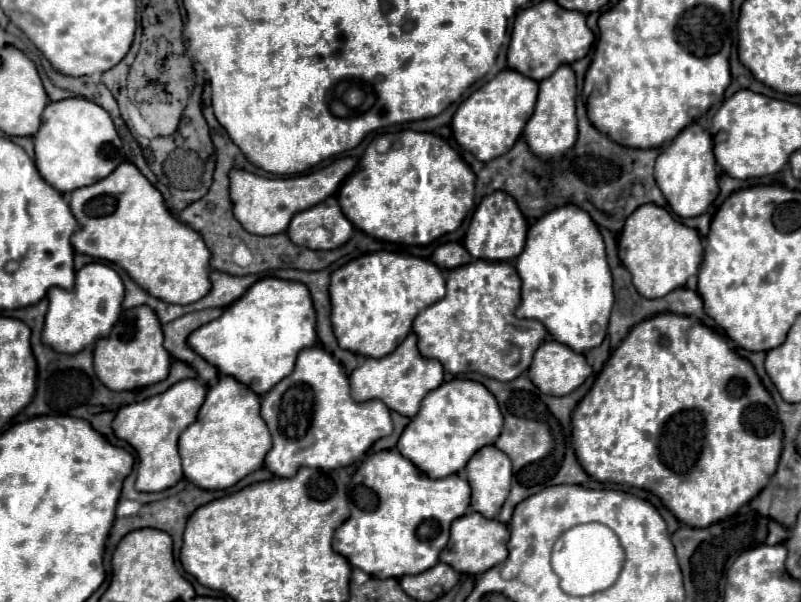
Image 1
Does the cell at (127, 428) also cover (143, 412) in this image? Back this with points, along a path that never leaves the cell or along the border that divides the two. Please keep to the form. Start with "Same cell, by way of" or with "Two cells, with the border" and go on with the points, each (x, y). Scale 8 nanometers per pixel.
Same cell, by way of (135, 414)

